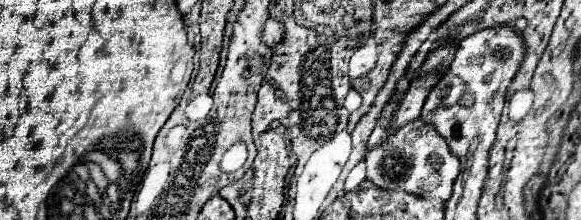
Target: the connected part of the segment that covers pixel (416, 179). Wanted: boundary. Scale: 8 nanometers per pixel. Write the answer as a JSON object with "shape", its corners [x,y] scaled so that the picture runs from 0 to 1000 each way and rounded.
{"shape":[[[709,550],[688,577],[685,605],[668,623],[657,659],[630,695],[630,814],[661,859],[709,868],[726,895],[754,895],[771,914],[778,886],[778,841],[792,786],[788,723],[771,686],[764,632],[750,605],[744,568],[730,568],[730,550]]]}

